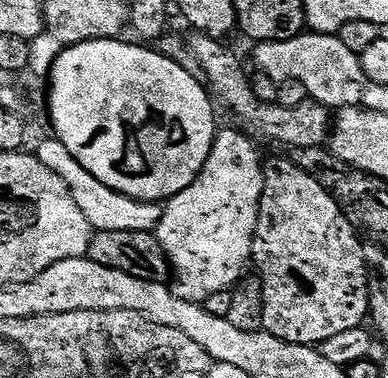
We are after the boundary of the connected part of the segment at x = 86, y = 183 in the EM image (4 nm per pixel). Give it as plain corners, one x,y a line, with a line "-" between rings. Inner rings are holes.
56,138
42,140
36,149
36,155
52,174
58,174
68,186
68,190
76,198
76,206
84,210
84,218
88,218
90,227
95,232
108,230
132,230
133,232
154,232
162,217
163,205
153,200
133,200
100,182
100,178
92,178
84,166
68,152
68,146

